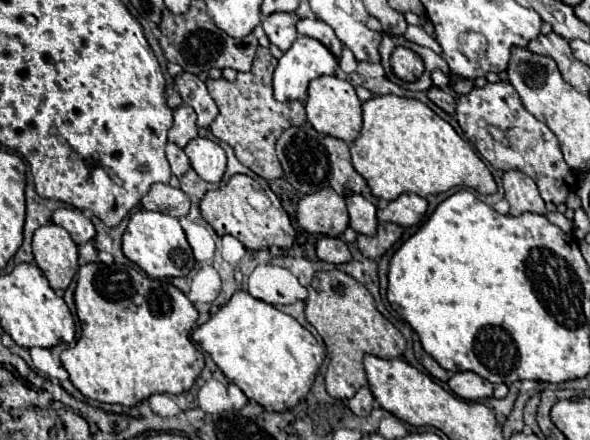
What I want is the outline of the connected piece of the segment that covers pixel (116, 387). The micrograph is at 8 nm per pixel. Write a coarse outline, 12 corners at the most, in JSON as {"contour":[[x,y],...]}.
{"contour":[[84,264],[60,354],[98,402],[190,390],[198,310],[136,264]]}

